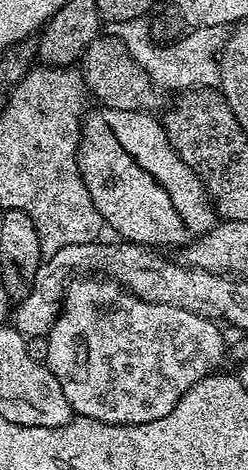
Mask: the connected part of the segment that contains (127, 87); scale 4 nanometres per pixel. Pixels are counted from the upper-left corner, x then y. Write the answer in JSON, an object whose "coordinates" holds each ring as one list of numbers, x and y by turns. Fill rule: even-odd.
{"coordinates":[[97,35,85,48,79,59,79,71,85,79,88,95,97,99,98,105,115,110,153,110,159,89,141,68,139,62,127,52,127,46,118,36]]}

